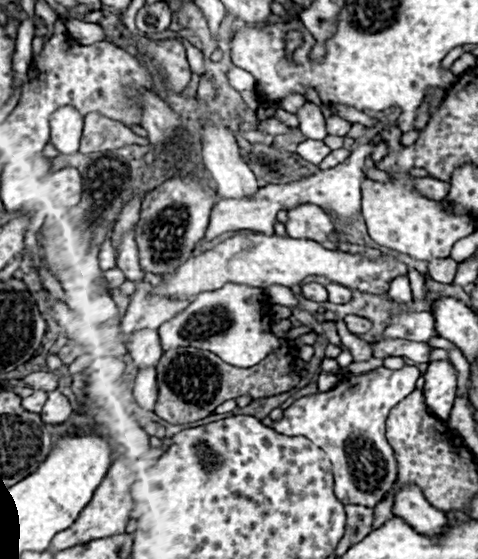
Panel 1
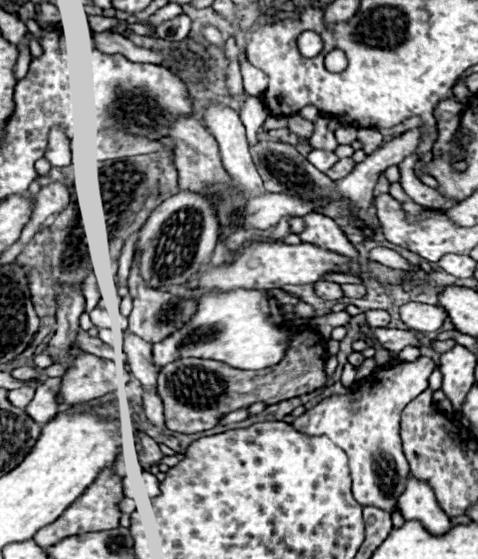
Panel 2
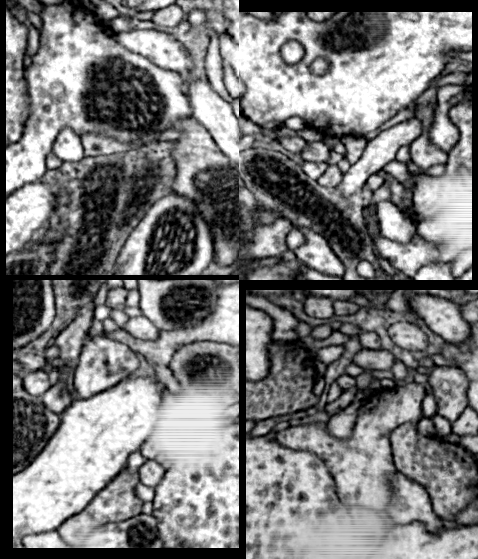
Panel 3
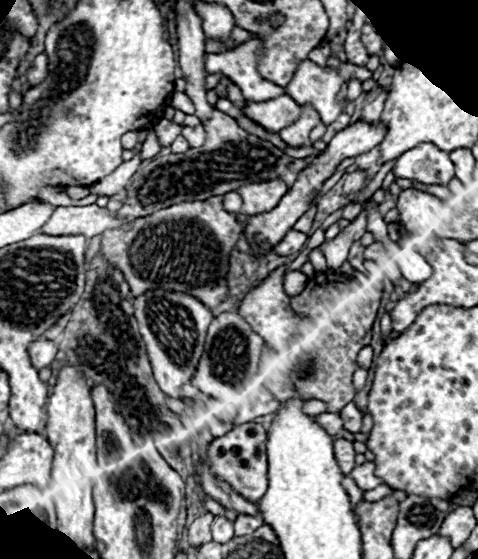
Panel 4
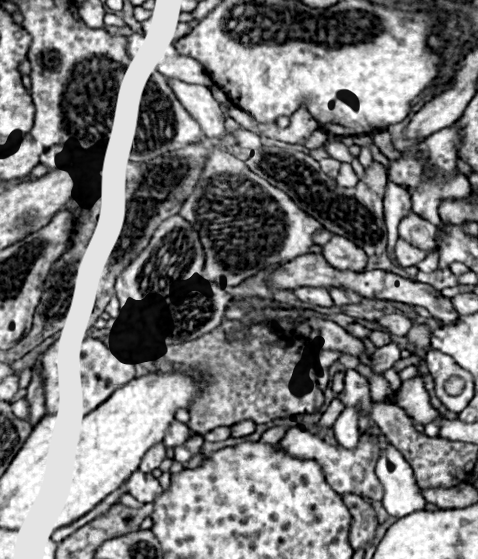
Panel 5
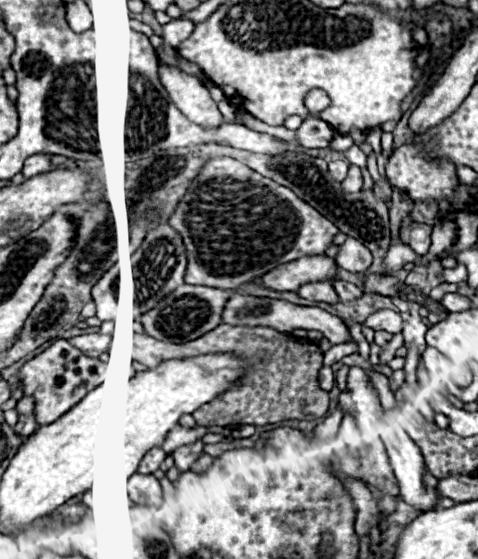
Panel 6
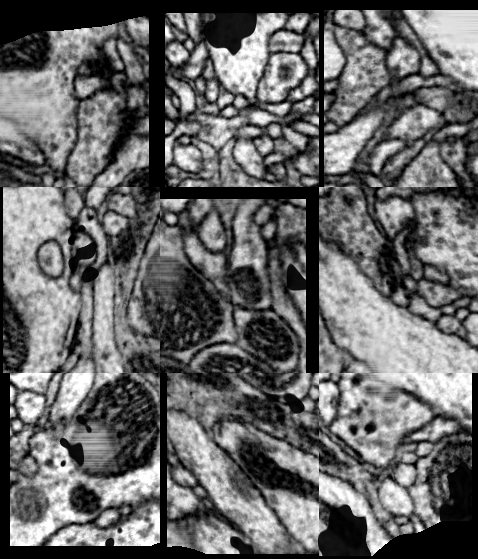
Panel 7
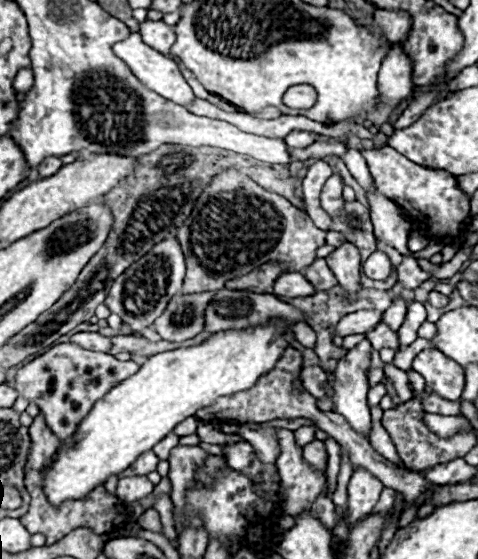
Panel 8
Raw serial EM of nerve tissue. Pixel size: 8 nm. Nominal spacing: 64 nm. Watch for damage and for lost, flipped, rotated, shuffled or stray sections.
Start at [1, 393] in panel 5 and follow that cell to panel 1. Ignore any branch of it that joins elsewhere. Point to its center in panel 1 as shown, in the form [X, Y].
[35, 402]

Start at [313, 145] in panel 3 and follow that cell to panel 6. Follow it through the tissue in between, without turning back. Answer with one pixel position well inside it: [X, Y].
[354, 155]

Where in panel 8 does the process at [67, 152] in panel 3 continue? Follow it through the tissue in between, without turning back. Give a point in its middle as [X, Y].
[49, 167]

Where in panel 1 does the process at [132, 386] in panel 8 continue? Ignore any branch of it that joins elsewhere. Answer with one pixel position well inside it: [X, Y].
[23, 518]

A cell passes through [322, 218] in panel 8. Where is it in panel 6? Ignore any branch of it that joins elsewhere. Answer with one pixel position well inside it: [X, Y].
[339, 170]

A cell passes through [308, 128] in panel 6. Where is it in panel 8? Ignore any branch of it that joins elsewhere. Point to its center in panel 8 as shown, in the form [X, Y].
[298, 139]

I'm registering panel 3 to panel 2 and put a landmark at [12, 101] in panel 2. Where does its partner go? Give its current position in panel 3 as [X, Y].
[19, 87]

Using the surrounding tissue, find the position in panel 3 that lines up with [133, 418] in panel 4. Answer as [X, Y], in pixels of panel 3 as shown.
[70, 263]

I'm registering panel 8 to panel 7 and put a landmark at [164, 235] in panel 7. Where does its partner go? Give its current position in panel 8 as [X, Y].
[304, 241]

